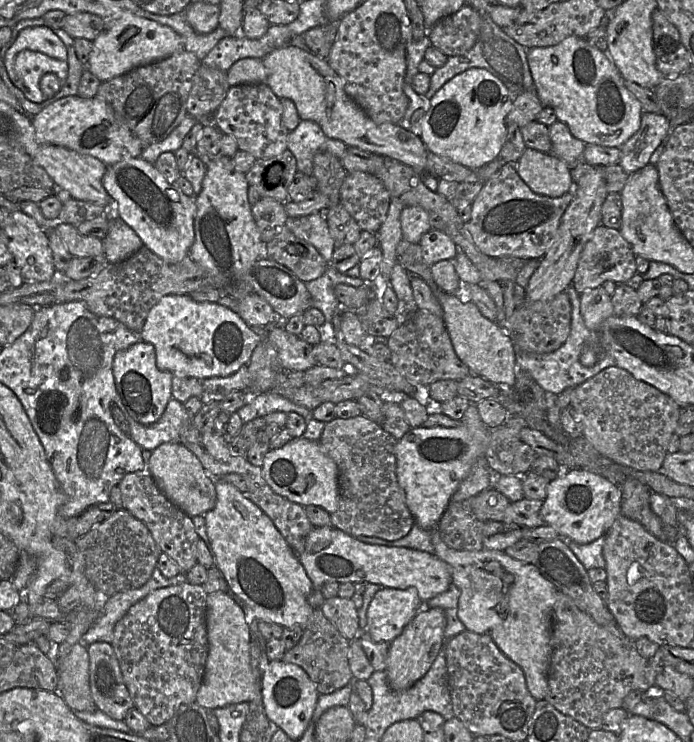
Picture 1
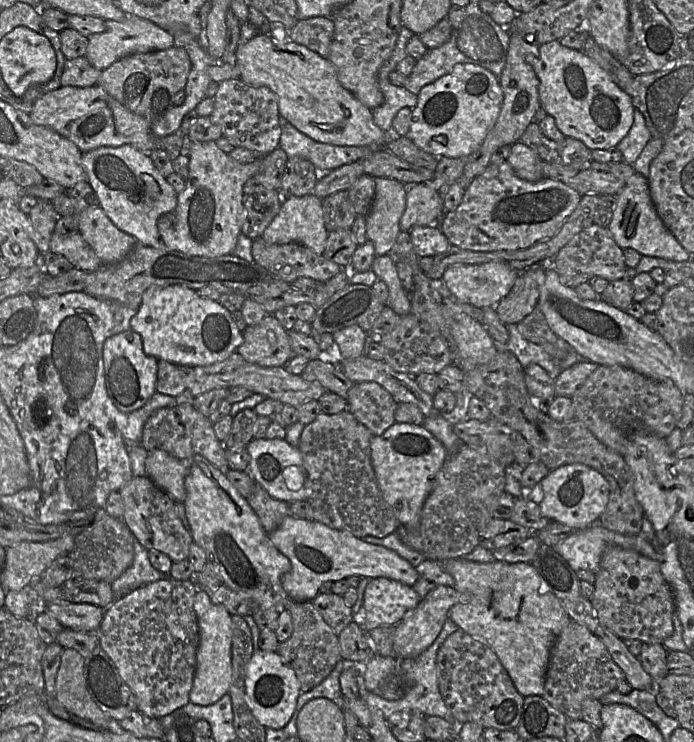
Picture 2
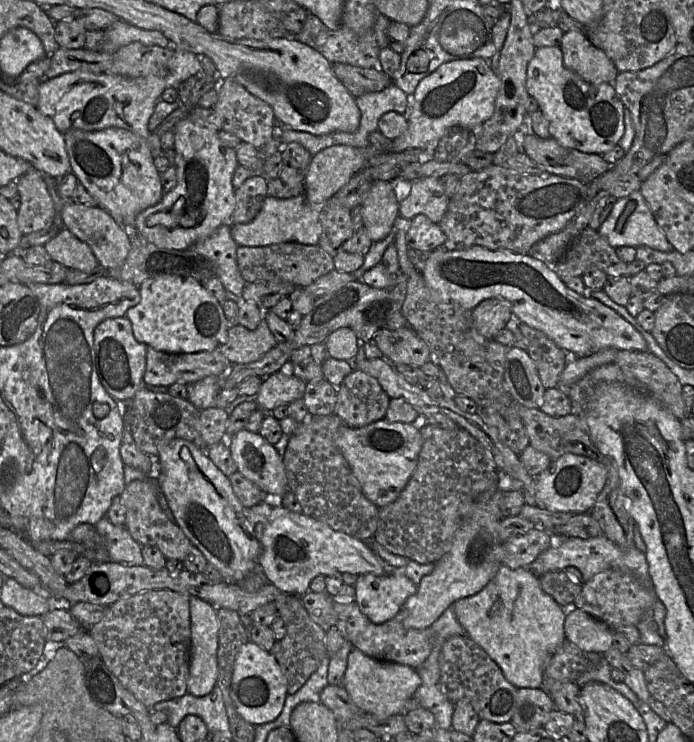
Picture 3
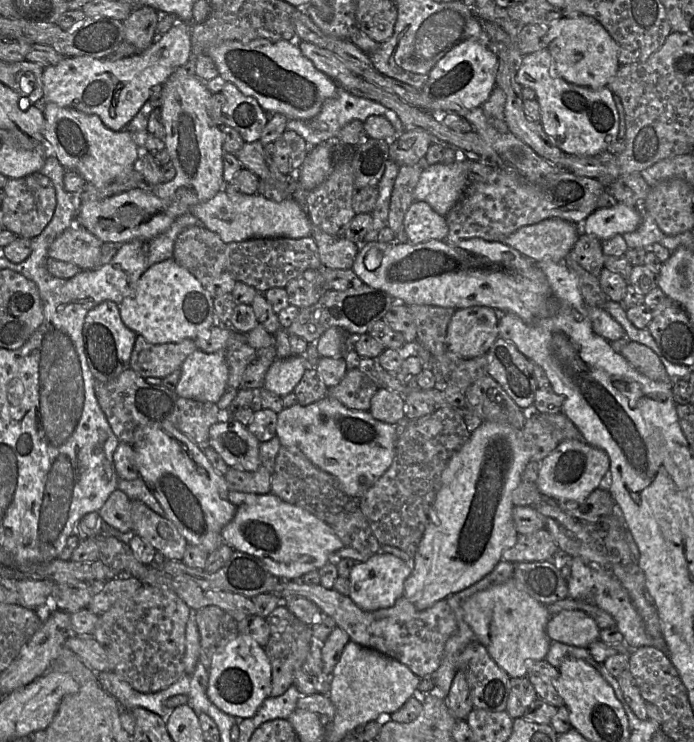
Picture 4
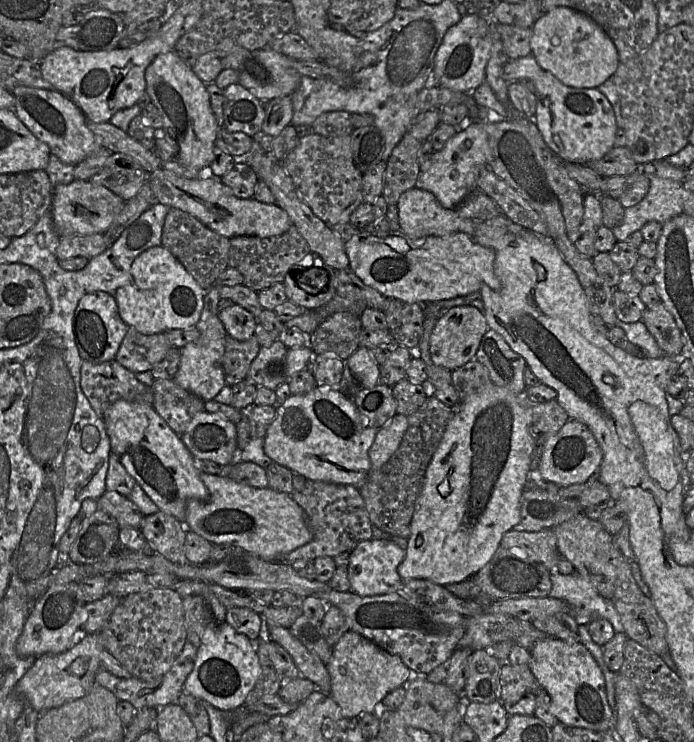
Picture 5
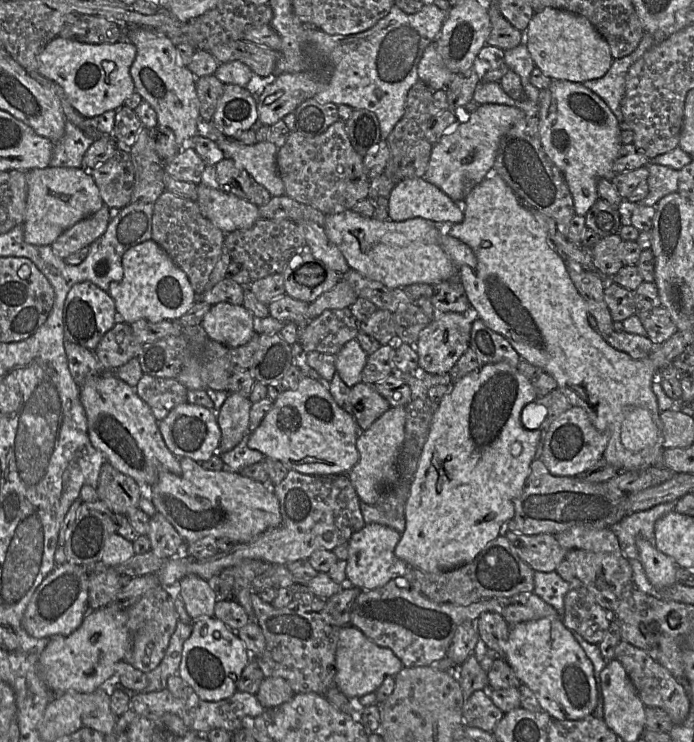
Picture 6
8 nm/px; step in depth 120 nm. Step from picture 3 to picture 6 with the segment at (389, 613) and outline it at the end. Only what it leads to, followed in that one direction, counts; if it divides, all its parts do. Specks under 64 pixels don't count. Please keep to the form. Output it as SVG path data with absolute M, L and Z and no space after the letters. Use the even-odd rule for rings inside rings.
M377 523L366 524L355 532L348 541L346 583L367 591L380 588L390 580L404 577L409 565L395 555L400 539L401 533L397 530Z

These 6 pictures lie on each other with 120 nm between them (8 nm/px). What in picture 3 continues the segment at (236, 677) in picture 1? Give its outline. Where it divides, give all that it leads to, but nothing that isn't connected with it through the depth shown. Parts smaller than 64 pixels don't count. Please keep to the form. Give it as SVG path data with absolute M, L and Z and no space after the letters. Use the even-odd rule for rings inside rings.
M190 596L190 666L187 692L191 695L202 697L209 694L217 683L218 663L217 651L219 645L219 621L217 609L198 596Z

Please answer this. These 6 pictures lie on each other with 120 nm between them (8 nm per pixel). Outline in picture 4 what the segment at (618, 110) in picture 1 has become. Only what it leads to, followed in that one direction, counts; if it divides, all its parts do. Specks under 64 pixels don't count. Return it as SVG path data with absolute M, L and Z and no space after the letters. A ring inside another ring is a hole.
M547 48L523 56L516 81L535 92L541 111L540 124L553 144L565 154L593 156L606 151L618 139L619 114L613 92L607 86L591 89L565 81L557 73Z

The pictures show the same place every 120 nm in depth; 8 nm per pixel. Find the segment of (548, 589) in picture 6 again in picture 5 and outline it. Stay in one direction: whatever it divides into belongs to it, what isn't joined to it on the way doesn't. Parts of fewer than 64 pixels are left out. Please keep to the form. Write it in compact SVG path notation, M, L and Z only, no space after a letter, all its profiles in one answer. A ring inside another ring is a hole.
M551 570L552 588L549 597L565 601L579 625L603 618L611 623L616 632L624 633L624 627L613 600L604 598L593 584L575 571L562 575Z

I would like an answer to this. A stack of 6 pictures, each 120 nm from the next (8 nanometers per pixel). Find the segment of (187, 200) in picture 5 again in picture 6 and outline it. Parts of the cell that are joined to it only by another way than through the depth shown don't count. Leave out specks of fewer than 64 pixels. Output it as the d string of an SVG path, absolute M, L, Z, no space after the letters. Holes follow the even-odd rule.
M197 185L198 204L202 214L225 234L251 228L259 219L259 207L250 201L225 193L219 187Z

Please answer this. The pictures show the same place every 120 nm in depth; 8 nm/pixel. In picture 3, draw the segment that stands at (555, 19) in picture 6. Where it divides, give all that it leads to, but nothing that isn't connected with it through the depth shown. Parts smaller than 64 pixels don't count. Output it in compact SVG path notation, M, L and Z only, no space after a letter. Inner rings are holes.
M584 31L564 32L560 48L567 68L589 82L613 84L619 71L606 53L592 44Z

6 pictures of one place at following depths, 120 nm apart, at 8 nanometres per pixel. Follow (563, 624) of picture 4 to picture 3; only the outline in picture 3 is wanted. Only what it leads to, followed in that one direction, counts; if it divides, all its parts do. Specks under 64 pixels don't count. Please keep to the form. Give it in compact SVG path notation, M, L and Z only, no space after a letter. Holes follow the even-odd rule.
M576 607L567 608L564 622L566 640L585 652L605 653L613 642L614 630L589 613Z

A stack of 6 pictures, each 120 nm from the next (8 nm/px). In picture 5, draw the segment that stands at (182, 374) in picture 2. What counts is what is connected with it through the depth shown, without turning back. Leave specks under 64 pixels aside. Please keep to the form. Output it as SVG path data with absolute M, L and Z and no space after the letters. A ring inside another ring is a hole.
M128 327L115 360L133 373L151 371L171 347L165 334L147 335Z

